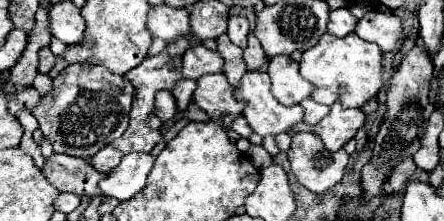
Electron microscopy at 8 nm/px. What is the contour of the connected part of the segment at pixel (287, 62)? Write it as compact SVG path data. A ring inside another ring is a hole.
M289 56L271 58L267 74L271 78L271 92L281 104L293 106L303 102L305 98L311 98L313 84L301 78L299 64Z

